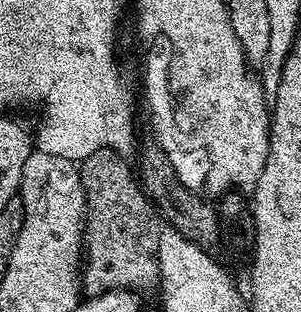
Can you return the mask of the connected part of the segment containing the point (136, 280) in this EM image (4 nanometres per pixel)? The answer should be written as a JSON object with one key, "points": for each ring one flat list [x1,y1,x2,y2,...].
{"points":[[96,150,79,163,84,189,84,257,82,290,85,295,112,290,156,290,160,281,158,230,152,227,152,210,137,175,127,166,125,155,114,150]]}

